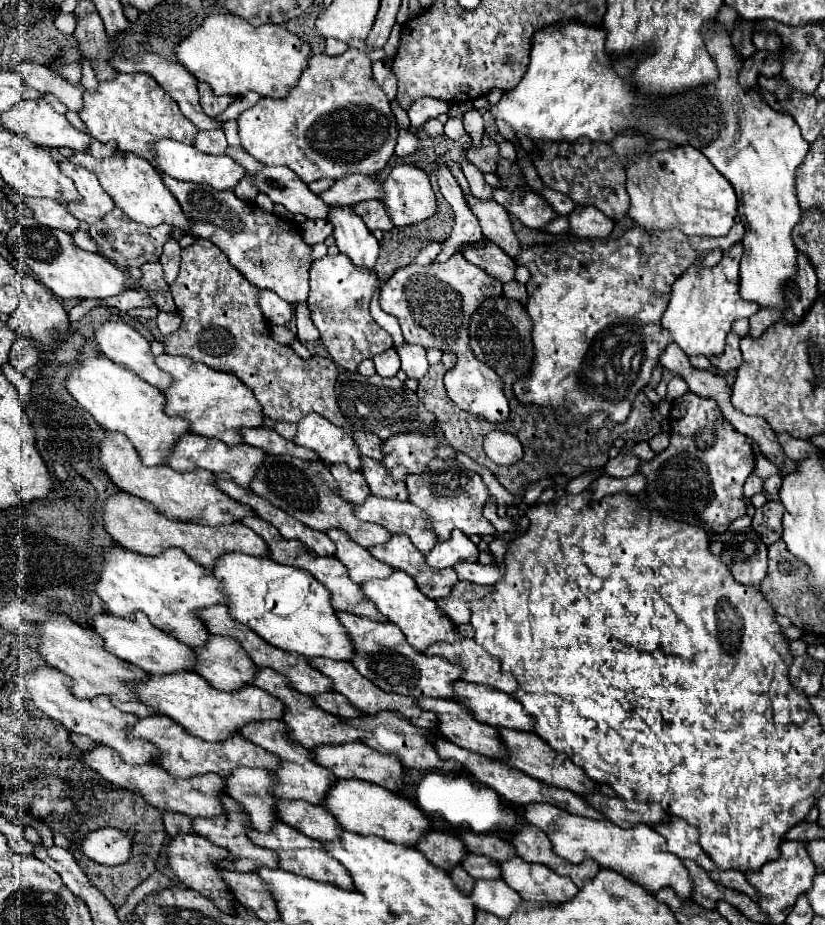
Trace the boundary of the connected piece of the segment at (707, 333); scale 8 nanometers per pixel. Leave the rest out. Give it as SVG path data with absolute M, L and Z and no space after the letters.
M740 244L730 246L726 252L722 252L722 260L712 266L690 266L672 286L672 300L668 310L662 316L662 326L670 330L674 342L688 354L696 356L702 354L706 358L718 356L724 350L724 340L732 328L732 322L738 318L750 318L754 312L758 312L758 304L746 302L740 298L740 274L738 274L738 262L740 262L742 248Z

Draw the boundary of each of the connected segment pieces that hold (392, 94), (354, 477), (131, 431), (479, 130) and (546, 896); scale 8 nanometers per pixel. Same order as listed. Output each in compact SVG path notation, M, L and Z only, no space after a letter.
M384 58L384 60L376 60L374 62L374 80L378 82L378 86L386 92L388 100L396 98L396 88L398 88L398 80L392 72L392 58Z
M334 464L334 466L330 466L330 472L334 474L338 488L342 490L342 496L348 502L352 502L356 506L364 504L364 500L370 496L370 488L366 486L366 478L362 476L362 472L348 470L346 464Z
M104 354L96 358L86 356L80 364L74 364L66 380L66 390L104 430L126 434L146 466L162 466L162 460L170 456L176 442L190 432L186 418L172 418L164 412L166 398L158 388L144 382L130 368L114 364Z
M475 107L463 115L463 126L472 138L473 145L480 147L484 134L484 119Z
M516 856L500 862L500 866L502 880L506 880L506 884L522 896L522 900L562 904L578 894L578 888L574 882L570 882L570 878L554 874L542 864L526 864Z

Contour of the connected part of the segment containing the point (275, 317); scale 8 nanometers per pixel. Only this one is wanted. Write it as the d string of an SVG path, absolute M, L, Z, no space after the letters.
M270 290L260 292L260 308L262 308L264 316L276 326L286 326L294 314L292 306L286 304L278 294L274 294Z

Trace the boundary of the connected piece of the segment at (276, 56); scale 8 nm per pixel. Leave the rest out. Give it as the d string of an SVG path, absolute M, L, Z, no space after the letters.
M234 14L208 16L204 24L184 38L176 56L198 80L208 82L214 94L242 96L246 92L258 92L264 98L286 98L298 84L312 50L310 44L288 32L284 26L252 26Z

